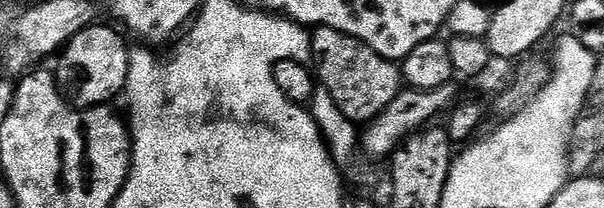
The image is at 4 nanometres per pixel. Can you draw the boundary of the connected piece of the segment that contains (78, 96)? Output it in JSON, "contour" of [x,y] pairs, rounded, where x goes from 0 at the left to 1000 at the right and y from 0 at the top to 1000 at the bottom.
{"contour":[[[144,120],[99,240],[91,279],[89,365],[99,447],[127,524],[157,524],[177,510],[192,462],[207,442],[212,399],[210,216],[179,120]]]}

